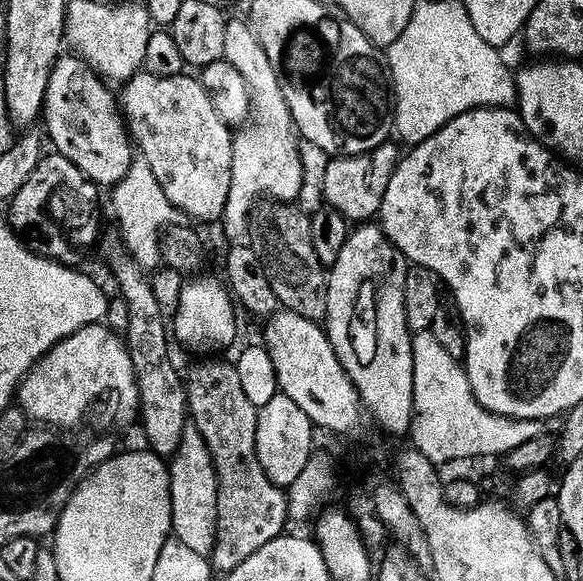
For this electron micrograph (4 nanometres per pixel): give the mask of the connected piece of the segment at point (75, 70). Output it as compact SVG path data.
M63 55L54 64L52 77L48 83L48 95L46 96L46 108L44 110L45 132L48 134L48 141L54 144L57 152L65 155L75 167L77 167L89 181L95 186L115 187L125 179L132 167L136 156L135 146L127 130L123 114L120 112L119 102L106 90L107 82L94 69L90 67L78 55Z

